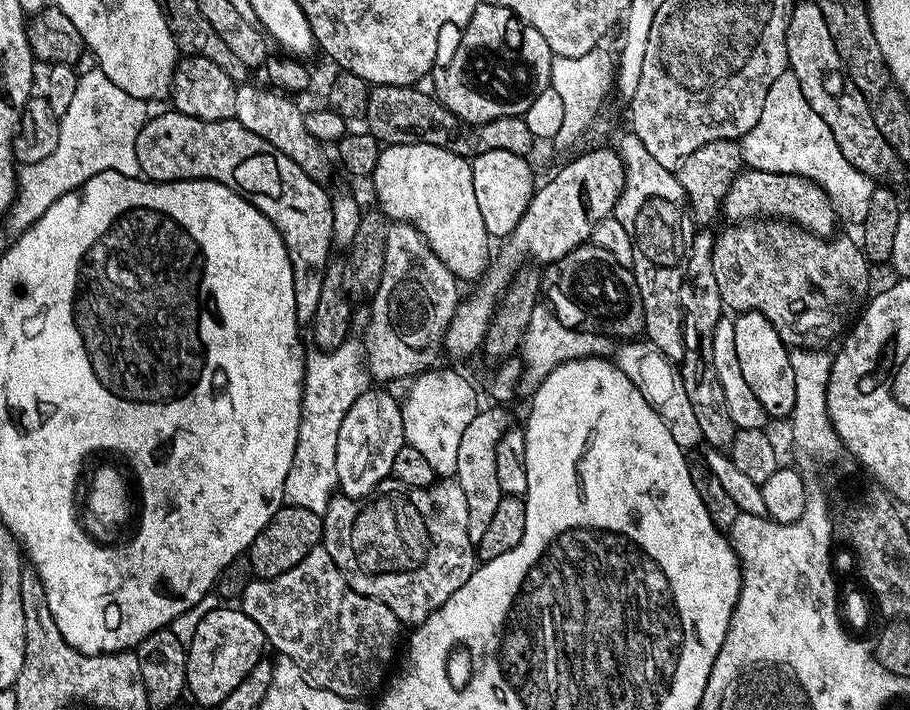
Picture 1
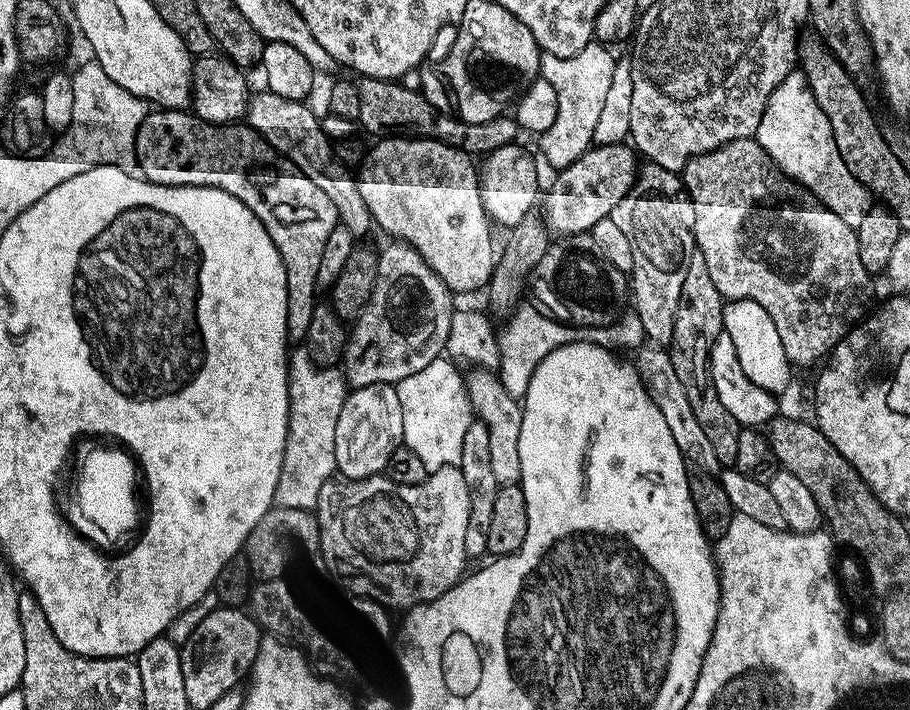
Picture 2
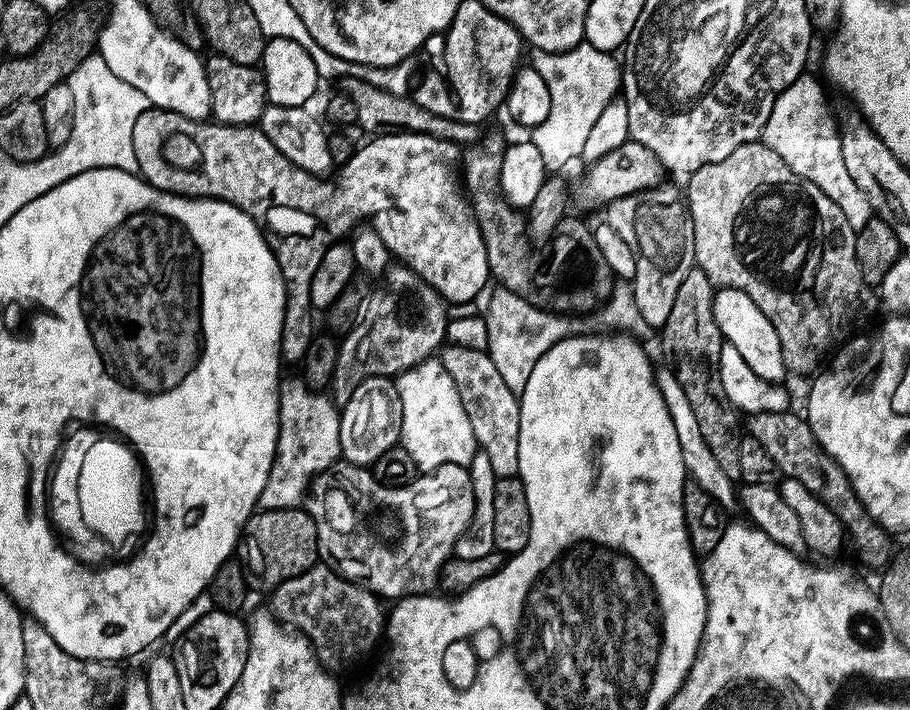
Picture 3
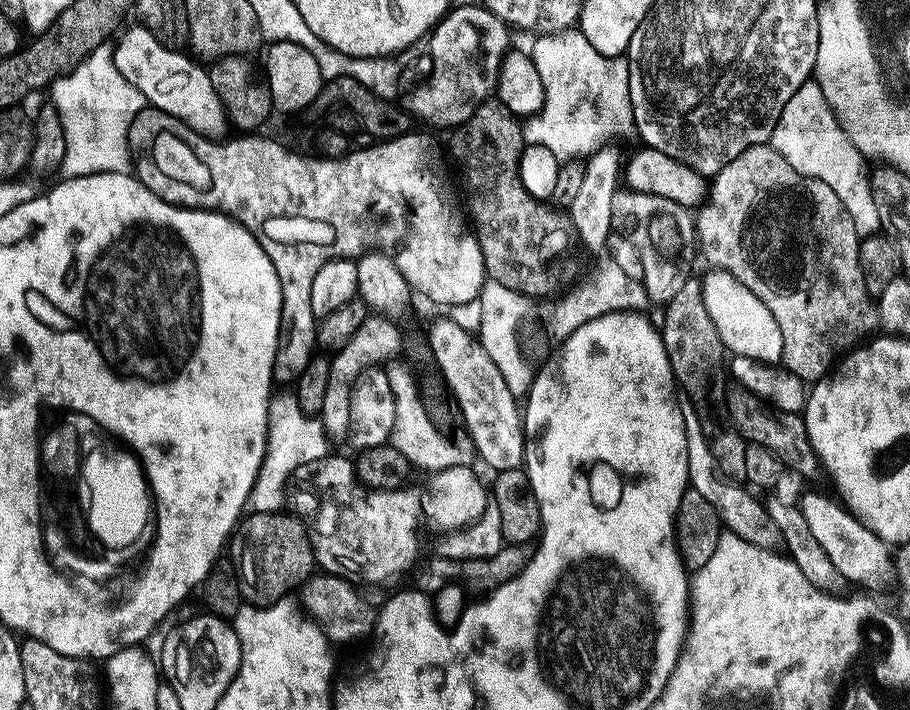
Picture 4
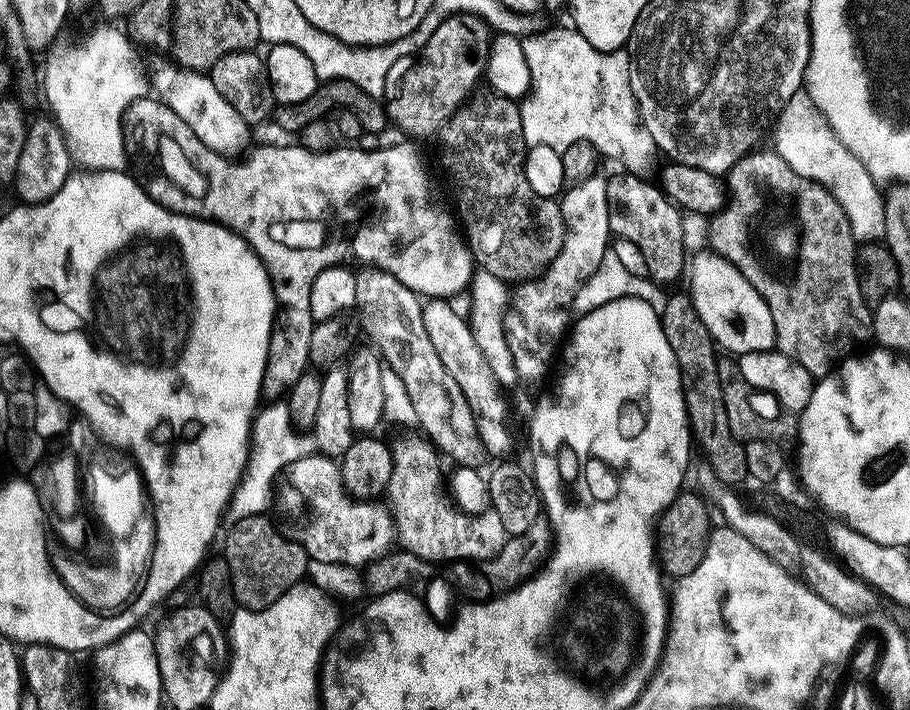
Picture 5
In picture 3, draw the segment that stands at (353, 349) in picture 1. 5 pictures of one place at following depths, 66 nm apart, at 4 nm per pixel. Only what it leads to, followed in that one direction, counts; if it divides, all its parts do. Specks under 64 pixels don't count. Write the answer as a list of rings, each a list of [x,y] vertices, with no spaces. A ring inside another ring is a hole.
[[[303,375],[280,381],[280,433],[270,478],[260,495],[259,507],[294,508],[303,505],[308,483],[329,471],[341,459],[340,408],[331,395],[311,388]]]

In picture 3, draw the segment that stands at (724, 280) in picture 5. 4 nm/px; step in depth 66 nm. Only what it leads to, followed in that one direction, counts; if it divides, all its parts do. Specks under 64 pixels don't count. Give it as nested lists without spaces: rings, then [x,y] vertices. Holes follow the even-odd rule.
[[[733,286],[720,288],[714,298],[714,318],[720,327],[721,337],[727,343],[738,350],[738,354],[758,374],[760,378],[767,380],[783,381],[786,376],[786,369],[782,362],[782,342],[778,342],[778,330],[770,322],[770,318],[764,313],[760,305],[755,304],[743,287]]]

